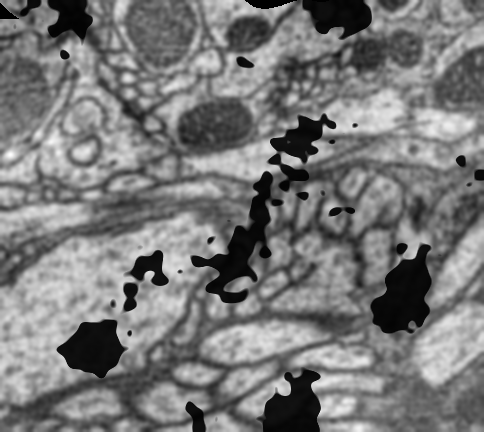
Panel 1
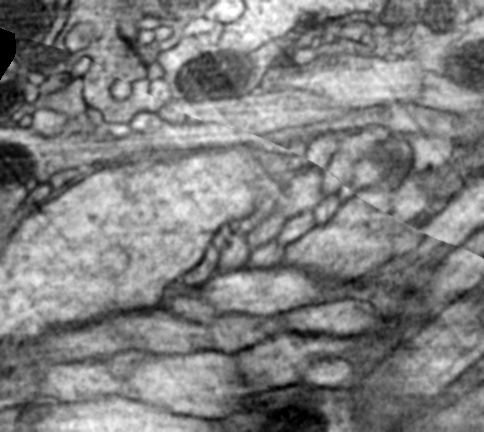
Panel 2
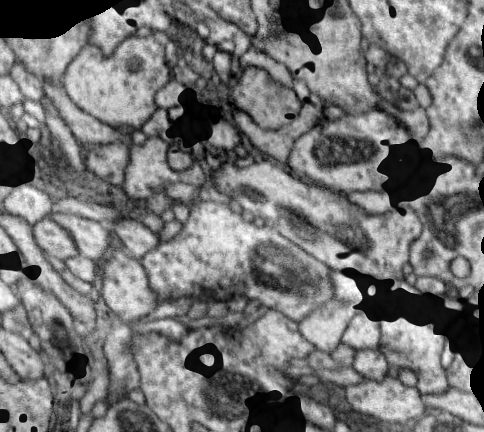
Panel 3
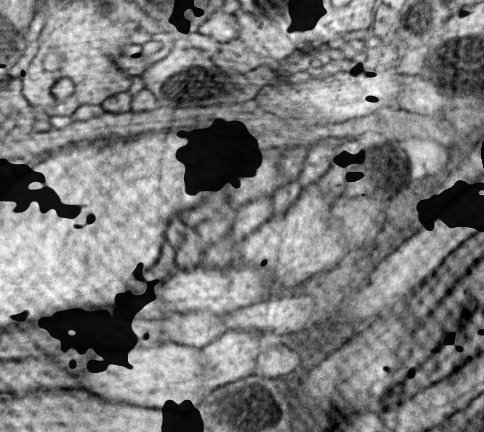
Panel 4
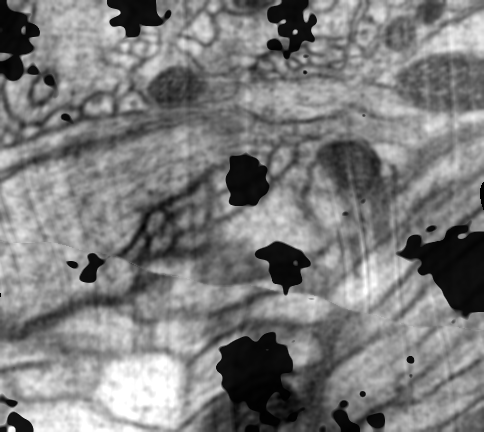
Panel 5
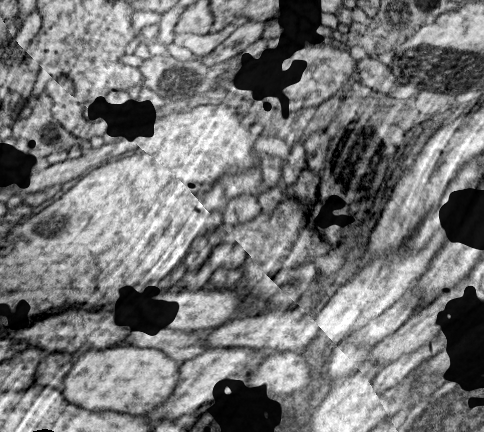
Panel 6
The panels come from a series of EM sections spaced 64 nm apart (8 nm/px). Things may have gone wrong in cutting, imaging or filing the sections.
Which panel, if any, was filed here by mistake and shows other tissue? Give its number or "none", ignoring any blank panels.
3

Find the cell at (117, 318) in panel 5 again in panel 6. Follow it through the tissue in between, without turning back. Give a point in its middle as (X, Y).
(79, 331)

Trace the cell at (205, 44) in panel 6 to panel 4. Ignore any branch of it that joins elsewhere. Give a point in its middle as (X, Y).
(212, 45)

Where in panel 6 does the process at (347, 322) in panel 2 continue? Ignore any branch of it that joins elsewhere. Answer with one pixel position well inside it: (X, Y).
(286, 330)

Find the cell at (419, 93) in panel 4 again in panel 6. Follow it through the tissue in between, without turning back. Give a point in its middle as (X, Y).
(374, 74)

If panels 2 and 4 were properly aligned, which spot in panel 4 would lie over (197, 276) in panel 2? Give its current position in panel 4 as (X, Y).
(158, 274)

